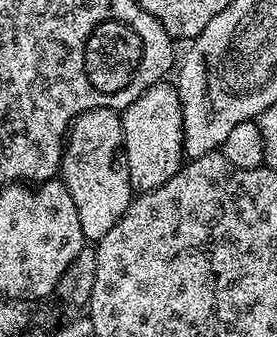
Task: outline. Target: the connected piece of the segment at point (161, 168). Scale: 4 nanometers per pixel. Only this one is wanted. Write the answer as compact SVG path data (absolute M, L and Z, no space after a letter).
M164 79L150 85L149 88L127 108L122 110L123 119L123 156L127 158L127 170L131 180L132 190L139 193L148 193L173 179L185 161L183 152L183 108L179 98L179 90L170 80Z

